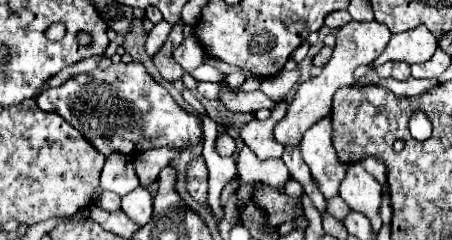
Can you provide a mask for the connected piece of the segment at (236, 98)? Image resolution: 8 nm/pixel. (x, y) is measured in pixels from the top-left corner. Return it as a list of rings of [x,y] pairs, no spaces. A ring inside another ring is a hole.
[[[222,84],[220,102],[232,112],[250,112],[250,114],[260,110],[260,108],[272,110],[276,106],[276,102],[272,102],[272,98],[264,96],[264,92],[260,92],[260,90],[256,90],[256,92],[234,92],[226,84]]]

